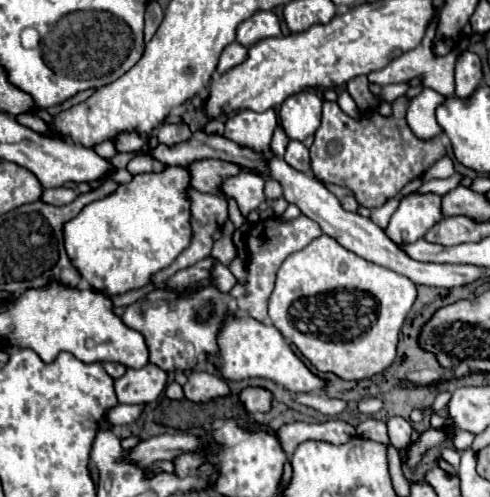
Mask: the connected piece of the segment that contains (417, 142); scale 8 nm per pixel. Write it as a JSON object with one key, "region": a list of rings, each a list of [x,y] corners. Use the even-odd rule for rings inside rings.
{"region":[[[398,96],[392,102],[392,116],[366,112],[358,120],[344,114],[336,102],[324,102],[322,124],[316,130],[314,144],[310,146],[310,164],[314,176],[336,186],[358,186],[356,190],[366,190],[366,194],[356,196],[366,196],[366,202],[374,200],[374,206],[382,206],[410,180],[428,172],[434,162],[446,156],[446,148],[440,136],[422,140],[412,134],[410,126],[404,122],[408,102],[408,96]]]}

